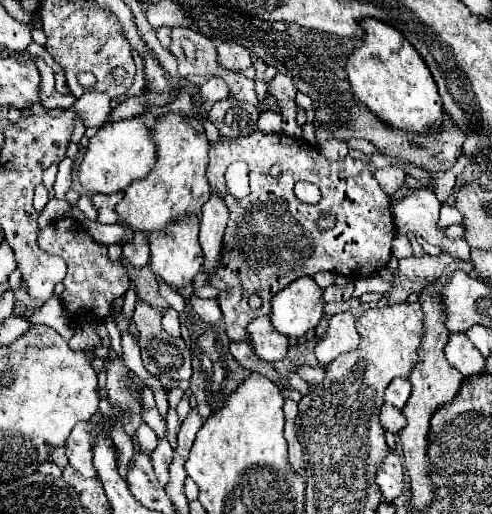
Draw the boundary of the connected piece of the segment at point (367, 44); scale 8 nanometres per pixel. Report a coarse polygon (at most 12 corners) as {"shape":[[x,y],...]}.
{"shape":[[364,17],[346,61],[354,95],[390,127],[440,131],[432,73],[414,45]]}

